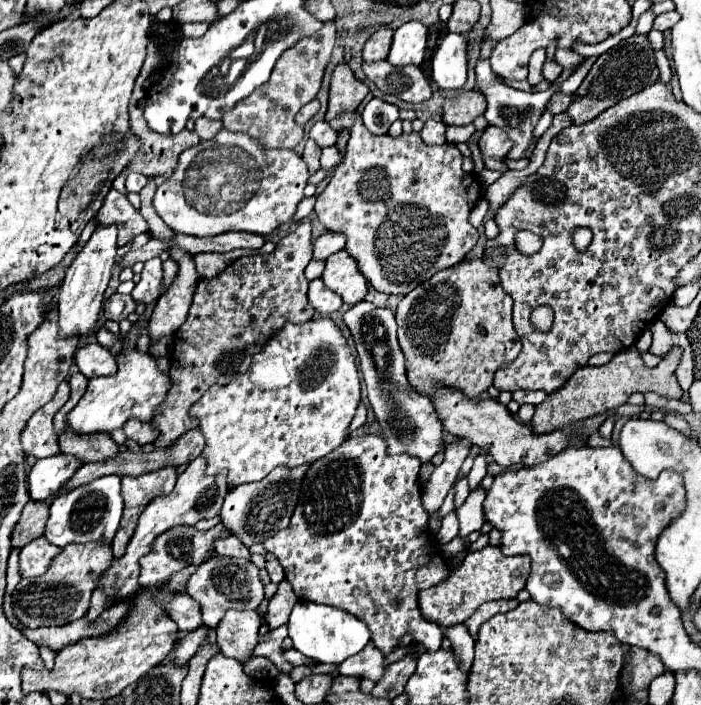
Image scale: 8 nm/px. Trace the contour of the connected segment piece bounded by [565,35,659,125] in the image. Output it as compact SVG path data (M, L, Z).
M633 35L631 39L621 41L619 45L611 47L609 51L605 51L603 55L597 57L591 71L583 79L581 87L573 93L573 101L565 113L571 117L573 125L587 123L593 117L597 117L599 113L603 113L605 109L609 109L611 105L645 89L647 85L655 83L657 79L659 79L659 71L655 65L653 49L647 43L647 35Z

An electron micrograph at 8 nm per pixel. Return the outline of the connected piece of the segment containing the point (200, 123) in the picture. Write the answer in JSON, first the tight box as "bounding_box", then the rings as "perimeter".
{"bounding_box":[195,117,221,141],"perimeter":[[[203,117],[203,119],[197,119],[195,121],[195,133],[203,139],[203,141],[209,141],[209,139],[213,139],[219,131],[221,131],[221,121],[209,121],[207,117]]]}

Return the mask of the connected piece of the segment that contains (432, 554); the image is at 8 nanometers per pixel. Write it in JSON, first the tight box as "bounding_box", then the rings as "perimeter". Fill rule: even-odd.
{"bounding_box":[265,435,449,655],"perimeter":[[[379,435],[349,437],[333,453],[311,465],[289,527],[265,541],[265,549],[279,559],[285,579],[299,599],[331,605],[355,615],[369,627],[371,643],[383,655],[389,655],[405,635],[411,635],[415,643],[423,643],[427,651],[437,651],[443,637],[441,627],[423,619],[417,607],[417,593],[449,575],[439,549],[427,547],[431,533],[427,527],[429,515],[421,507],[419,467],[421,461],[417,457],[389,455]]]}

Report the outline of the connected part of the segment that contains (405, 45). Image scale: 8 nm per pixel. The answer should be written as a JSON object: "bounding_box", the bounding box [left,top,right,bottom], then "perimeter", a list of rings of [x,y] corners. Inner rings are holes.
{"bounding_box":[387,21,427,67],"perimeter":[[[409,21],[395,29],[387,61],[395,67],[421,65],[427,45],[427,27],[421,21]]]}

